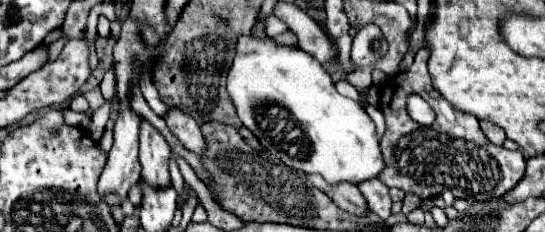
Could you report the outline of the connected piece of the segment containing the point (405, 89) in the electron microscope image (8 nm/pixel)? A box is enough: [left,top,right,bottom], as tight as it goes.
[379,49,525,201]

